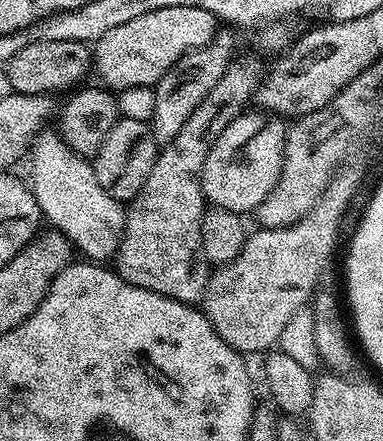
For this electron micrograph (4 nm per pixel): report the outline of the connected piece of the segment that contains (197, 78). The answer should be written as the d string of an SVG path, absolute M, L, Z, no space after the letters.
M231 29L216 31L213 41L209 41L209 45L205 45L201 49L193 49L187 55L181 56L159 78L158 83L154 86L157 102L150 121L151 132L155 134L156 143L162 145L173 141L173 137L177 137L177 133L184 128L185 121L189 121L189 117L197 110L197 105L201 105L201 101L205 101L205 96L213 93L213 85L217 85L217 81L221 81L225 69L231 64L231 60L236 58L234 33L236 34Z

